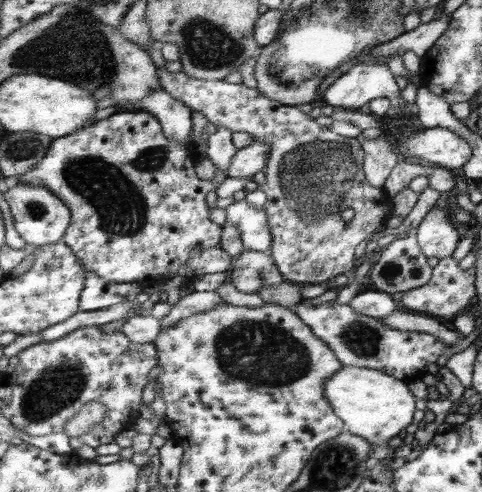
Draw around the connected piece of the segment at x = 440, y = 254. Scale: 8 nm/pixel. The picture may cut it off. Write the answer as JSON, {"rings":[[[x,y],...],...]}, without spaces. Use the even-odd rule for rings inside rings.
{"rings":[[[443,206],[433,207],[420,222],[420,226],[416,227],[418,244],[428,258],[443,259],[454,254],[462,236],[450,222],[450,215]]]}

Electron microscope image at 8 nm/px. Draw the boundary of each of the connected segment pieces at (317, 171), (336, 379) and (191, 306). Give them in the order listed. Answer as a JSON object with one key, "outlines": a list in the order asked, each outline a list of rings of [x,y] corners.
{"outlines":[[[[157,67],[157,75],[161,88],[194,112],[202,112],[211,125],[225,126],[232,133],[246,132],[253,136],[254,142],[270,146],[264,169],[265,181],[260,190],[268,198],[264,208],[272,235],[270,255],[283,277],[296,285],[308,286],[348,274],[348,270],[354,268],[356,246],[382,226],[392,208],[392,198],[387,197],[381,188],[374,188],[363,172],[364,152],[360,139],[339,136],[316,123],[316,119],[310,118],[296,105],[272,100],[258,88],[249,88],[243,83],[197,79],[184,71],[169,72],[164,67]]],[[[342,366],[338,372],[335,372],[326,382],[326,397],[336,416],[344,422],[346,430],[364,437],[372,444],[398,436],[403,428],[413,422],[414,411],[422,405],[418,396],[412,391],[412,385],[406,384],[404,380],[388,376],[387,373],[380,372],[378,369],[357,366]]],[[[192,292],[184,297],[180,297],[176,304],[172,305],[170,313],[162,319],[161,328],[168,328],[173,324],[177,324],[184,318],[188,318],[194,314],[202,314],[208,312],[211,308],[215,308],[221,302],[223,298],[214,292]]]]}

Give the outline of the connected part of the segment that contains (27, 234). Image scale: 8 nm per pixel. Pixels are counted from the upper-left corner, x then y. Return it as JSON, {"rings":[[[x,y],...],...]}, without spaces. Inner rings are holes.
{"rings":[[[9,180],[10,188],[5,193],[16,227],[22,233],[24,240],[28,244],[40,247],[48,244],[58,245],[64,242],[67,228],[71,225],[71,210],[59,196],[54,196],[48,188],[44,186],[34,186],[34,184],[24,184],[15,180]]]}

